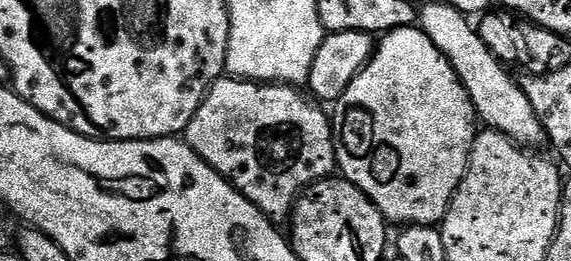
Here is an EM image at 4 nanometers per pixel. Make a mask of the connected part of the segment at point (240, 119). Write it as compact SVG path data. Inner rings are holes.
M223 78L206 91L200 110L188 122L184 133L187 146L208 162L248 202L252 202L275 225L282 226L290 219L294 203L306 189L318 180L335 175L338 159L334 149L334 125L331 117L321 112L309 95L301 96L297 87L289 84L259 84L253 80Z

